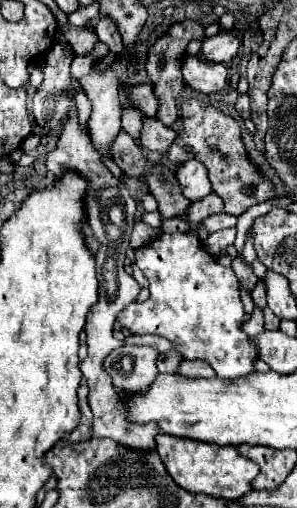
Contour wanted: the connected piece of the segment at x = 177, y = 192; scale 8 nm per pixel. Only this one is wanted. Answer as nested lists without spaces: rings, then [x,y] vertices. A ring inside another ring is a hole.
[[[120,132],[118,134],[118,138],[114,140],[110,152],[112,152],[114,162],[120,166],[120,170],[126,172],[132,178],[138,178],[144,184],[144,188],[156,198],[158,212],[162,214],[164,220],[170,220],[170,218],[176,218],[176,216],[180,216],[180,218],[186,216],[186,212],[188,212],[188,208],[190,208],[192,202],[186,200],[186,196],[182,196],[182,188],[178,184],[178,178],[176,178],[176,174],[168,166],[164,166],[160,162],[158,164],[152,164],[148,158],[144,158],[140,146],[134,144],[134,140],[126,132]]]

